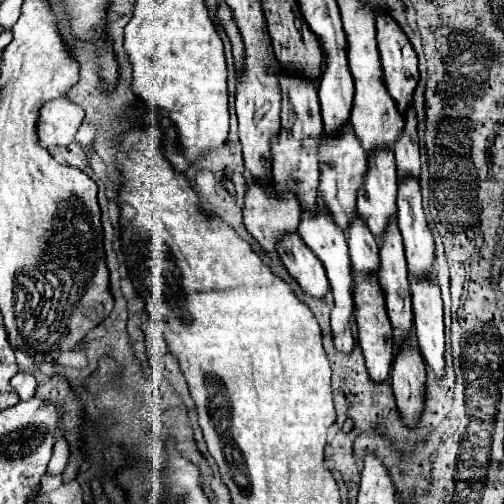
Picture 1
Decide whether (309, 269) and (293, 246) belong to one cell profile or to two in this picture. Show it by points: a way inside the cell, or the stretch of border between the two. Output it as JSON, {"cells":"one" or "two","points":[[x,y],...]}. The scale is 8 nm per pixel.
{"cells":"one","points":[[300,258]]}

